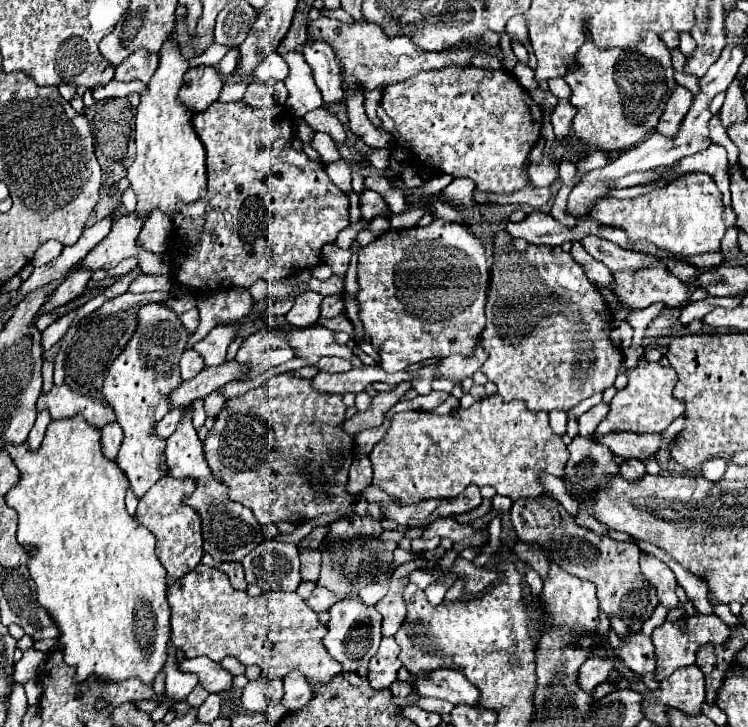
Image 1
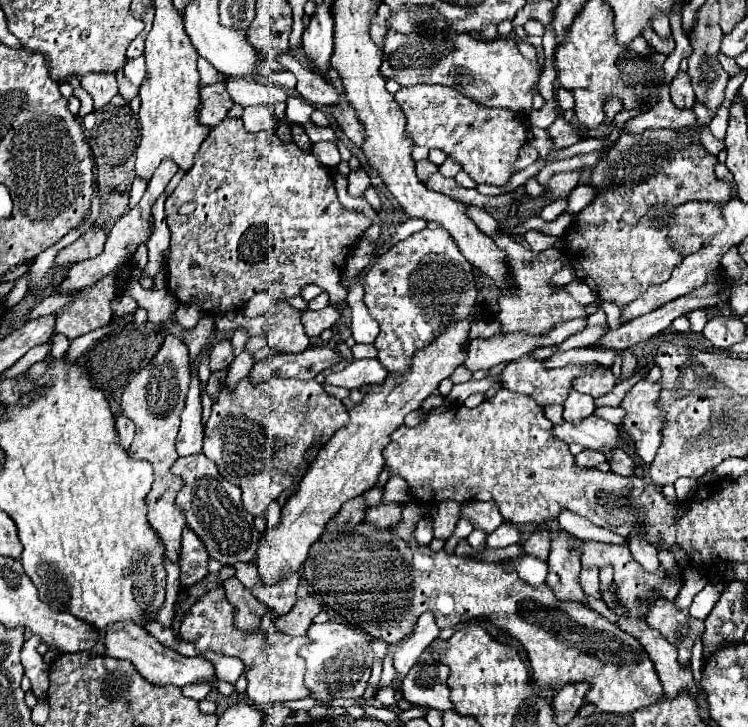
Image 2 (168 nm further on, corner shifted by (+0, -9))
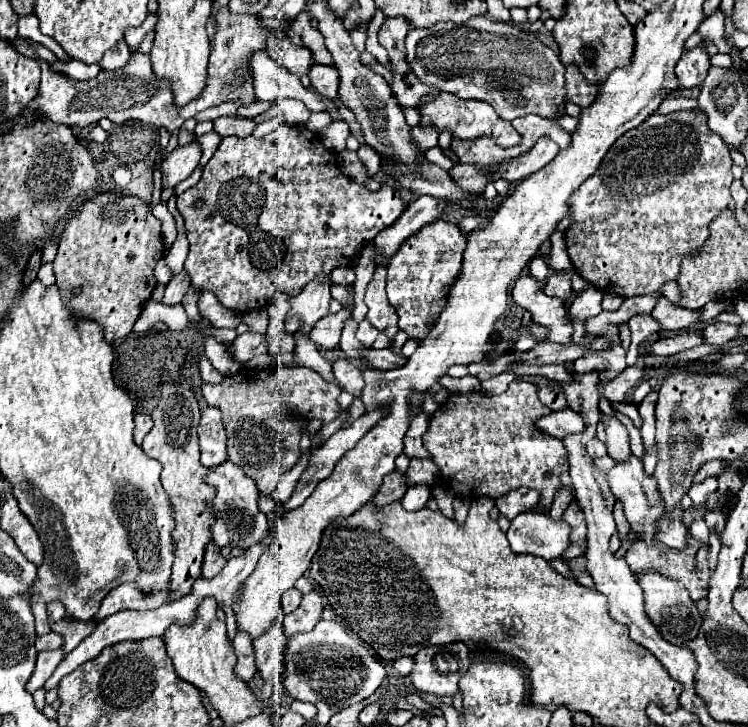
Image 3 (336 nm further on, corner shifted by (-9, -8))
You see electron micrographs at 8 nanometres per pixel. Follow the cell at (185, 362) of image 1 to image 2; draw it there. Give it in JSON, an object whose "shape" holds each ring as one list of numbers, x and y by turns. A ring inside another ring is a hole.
{"shape":[[222,340,222,342,214,344,214,348,212,348,212,354,210,354,210,370,212,372,222,370,222,368,230,366,232,360,234,360,232,342,230,340]]}

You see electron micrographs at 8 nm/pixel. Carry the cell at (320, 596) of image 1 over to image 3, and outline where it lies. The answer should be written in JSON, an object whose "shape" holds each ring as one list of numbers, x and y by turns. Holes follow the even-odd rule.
{"shape":[[311,591,303,597,303,603,289,615,285,615,285,637,293,637,295,633,307,633,311,631,317,621,321,619,321,611,323,611,323,603,321,597]]}

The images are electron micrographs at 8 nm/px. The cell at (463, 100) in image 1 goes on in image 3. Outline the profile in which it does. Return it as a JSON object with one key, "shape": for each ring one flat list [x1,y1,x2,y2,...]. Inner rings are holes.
{"shape":[[439,93,439,97,427,97,427,101,423,101,423,105,415,107,421,115,421,127,423,129,437,129,437,133,441,131,451,131,453,137,459,137,463,141,477,141,479,137,487,137,493,139,495,145,499,147,515,147,519,145,521,137,519,133,513,129,513,125,505,119,501,119,495,109,491,105,487,105,485,101,473,101,473,99,459,99,451,93]]}

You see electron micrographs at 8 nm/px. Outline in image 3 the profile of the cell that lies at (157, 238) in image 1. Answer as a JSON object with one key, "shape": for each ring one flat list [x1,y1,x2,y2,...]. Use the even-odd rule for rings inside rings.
{"shape":[[212,130,209,133,197,137,197,140,202,149,202,157,199,161,199,164,200,166,204,167,219,147,222,137]]}

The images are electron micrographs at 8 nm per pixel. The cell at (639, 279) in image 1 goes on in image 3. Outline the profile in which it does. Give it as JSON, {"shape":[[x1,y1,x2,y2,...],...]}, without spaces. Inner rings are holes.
{"shape":[[701,111,651,115,643,125,623,133,603,157,597,173,591,175,571,197,573,221,567,227,567,253,575,271,603,293,621,297,651,295,681,273,681,261,697,255,709,237,709,223,731,201,729,147,717,133,711,133]]}

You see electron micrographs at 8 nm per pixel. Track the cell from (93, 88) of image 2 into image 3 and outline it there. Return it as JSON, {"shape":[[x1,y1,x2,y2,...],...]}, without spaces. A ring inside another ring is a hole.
{"shape":[[71,59,71,61,67,61,67,63,57,61,57,63,53,65,53,69,55,69,55,71,59,71,59,73,65,73,65,75,69,75,69,77,77,79,77,81,93,79,93,77,101,71,101,67,99,67,99,65,87,65,87,63,75,61,75,59]]}

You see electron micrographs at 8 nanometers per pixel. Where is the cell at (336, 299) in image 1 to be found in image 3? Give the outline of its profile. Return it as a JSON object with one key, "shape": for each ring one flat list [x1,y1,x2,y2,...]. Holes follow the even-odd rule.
{"shape":[[283,123,279,129,275,129,273,133,269,133,263,139,255,139,253,135,249,135,249,137,223,137,219,149,209,159,209,163,203,167,203,175,201,175,199,183,177,197,177,209,179,209,179,213,185,219,187,239,191,243,189,257,185,261,185,271,191,277,191,285,197,291,213,291,217,295,219,303,225,305,227,309,233,309,233,311,239,311,239,313,247,313,247,311,253,311,255,307,257,309,267,307,267,303,273,299,273,295,277,291,283,291,287,295,301,293,303,285,307,285,309,281,323,281,323,277,327,277,335,267,352,265,357,251,359,251,359,245,367,245,379,231,389,227,403,213,405,203,401,201,399,191,395,187,391,187,391,185,381,185,381,189,377,193,371,193,371,191,363,189,361,185,353,183,349,177,345,177,341,173,339,161,337,161,337,153,329,151,323,145,321,135,309,133,305,129,291,127,291,125],[195,199,203,199,205,205,201,209,193,209,193,201]]}

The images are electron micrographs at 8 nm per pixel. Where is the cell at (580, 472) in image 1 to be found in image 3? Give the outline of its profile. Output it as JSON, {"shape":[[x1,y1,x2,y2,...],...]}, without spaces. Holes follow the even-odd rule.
{"shape":[[591,439,587,443,587,453,589,453,589,457,599,459,599,457,605,457,607,455,607,449,605,449,605,445,599,439]]}

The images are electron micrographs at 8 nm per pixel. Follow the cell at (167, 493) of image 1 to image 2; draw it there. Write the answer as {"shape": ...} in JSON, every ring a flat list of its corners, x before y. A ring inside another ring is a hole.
{"shape":[[186,528,182,534,182,550,180,550,180,584,184,588,200,582,208,574,208,552,202,546,200,538]]}

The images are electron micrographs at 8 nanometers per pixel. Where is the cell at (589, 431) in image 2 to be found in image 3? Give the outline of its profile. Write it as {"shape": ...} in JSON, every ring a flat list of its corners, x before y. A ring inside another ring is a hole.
{"shape":[[565,407,561,411,551,411,549,415,541,417,537,421,537,427,557,439,565,439,571,435,581,435,587,429,587,423,581,413,575,413,573,409]]}

